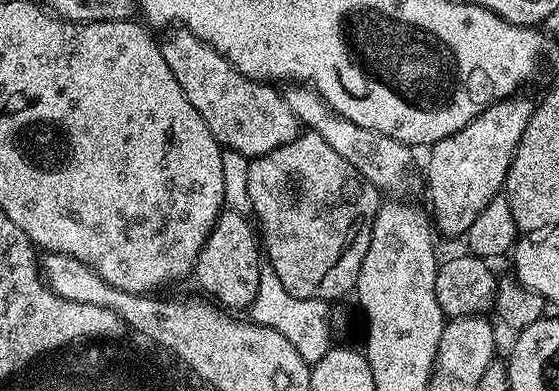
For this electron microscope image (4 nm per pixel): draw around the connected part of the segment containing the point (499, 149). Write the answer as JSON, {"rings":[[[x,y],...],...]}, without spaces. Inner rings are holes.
{"rings":[[[525,94],[511,96],[492,104],[483,114],[467,122],[463,130],[428,149],[429,169],[425,180],[429,183],[429,200],[433,203],[431,220],[440,235],[442,232],[445,236],[464,237],[471,222],[479,218],[483,206],[504,189],[513,155],[523,138],[523,130],[527,130],[534,107],[534,101],[529,101]]]}

